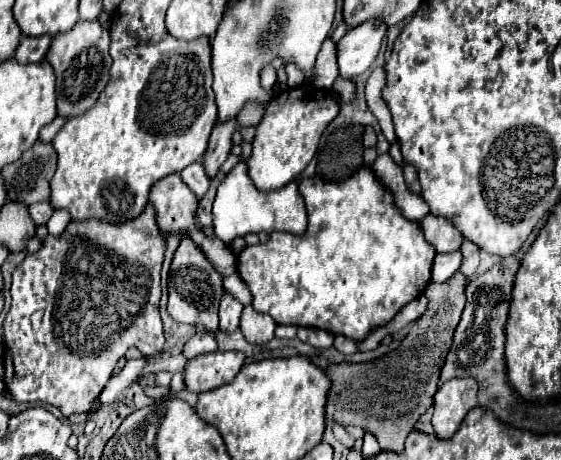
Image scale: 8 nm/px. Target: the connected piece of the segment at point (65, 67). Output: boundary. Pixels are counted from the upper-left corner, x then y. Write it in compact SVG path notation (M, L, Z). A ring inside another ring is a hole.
M79 21L71 31L53 37L53 43L45 57L57 75L57 111L63 117L75 117L85 113L105 89L109 81L109 33L95 21Z

